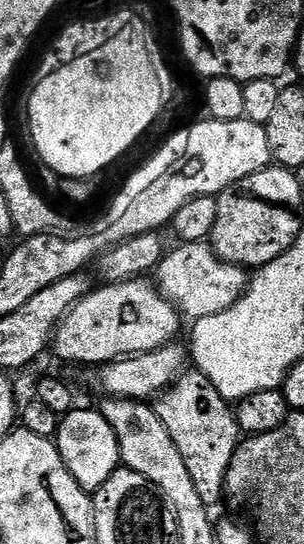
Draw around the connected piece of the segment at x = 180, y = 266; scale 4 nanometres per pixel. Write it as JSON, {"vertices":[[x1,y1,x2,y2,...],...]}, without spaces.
{"vertices":[[187,242,176,247,157,267,157,286,162,297,166,301,168,298,171,301,168,303,180,315,187,317,188,314,188,319,194,320,205,314,219,314,243,297,249,285,248,275,243,275,246,273,240,267,231,266,218,258,207,242]]}

